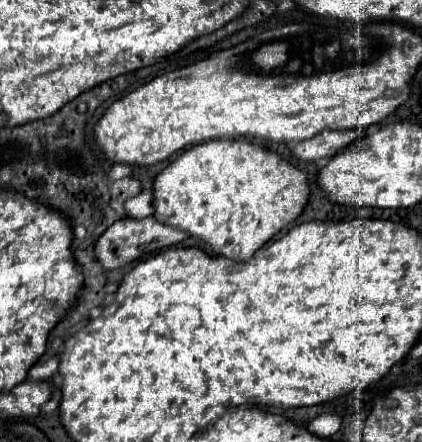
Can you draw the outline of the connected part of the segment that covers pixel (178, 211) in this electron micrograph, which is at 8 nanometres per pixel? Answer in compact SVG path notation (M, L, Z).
M208 140L186 152L182 152L172 164L168 164L154 178L154 218L162 224L190 232L194 238L208 242L216 254L246 260L258 252L274 234L294 222L310 198L310 186L306 172L284 160L272 150L240 140Z

